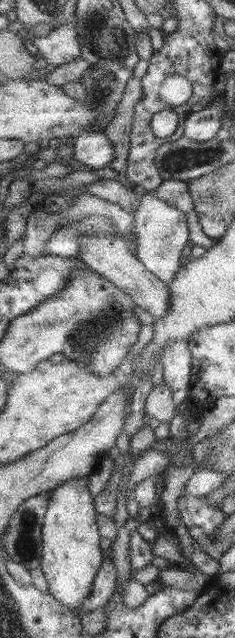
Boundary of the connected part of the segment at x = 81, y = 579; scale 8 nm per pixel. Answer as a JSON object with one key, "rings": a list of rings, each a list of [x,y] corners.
{"rings":[[[88,477],[87,479],[76,478],[67,481],[51,490],[50,503],[43,525],[43,558],[40,568],[47,579],[48,592],[57,601],[74,611],[76,608],[82,607],[82,603],[86,603],[86,599],[92,595],[92,586],[95,584],[96,576],[107,557],[107,553],[104,552],[101,545],[98,519],[99,513],[95,508],[95,498],[92,499],[92,493],[88,489]]]}

